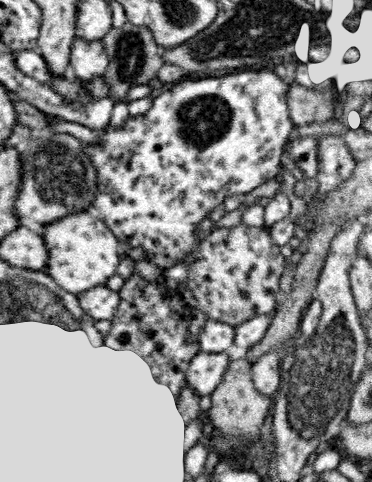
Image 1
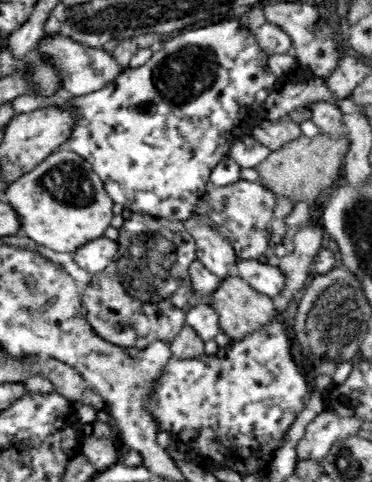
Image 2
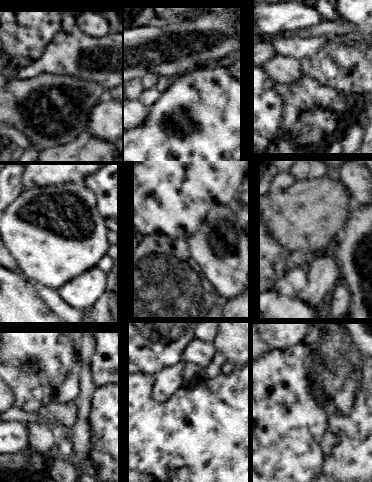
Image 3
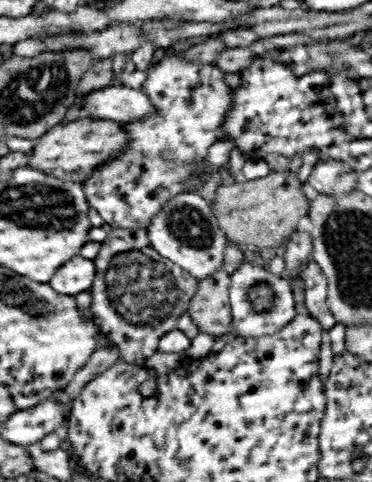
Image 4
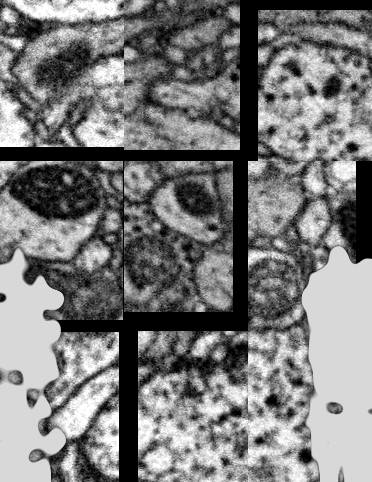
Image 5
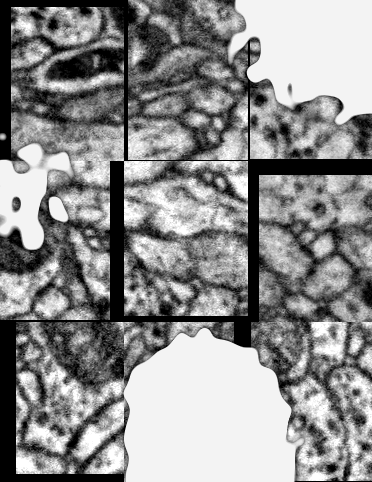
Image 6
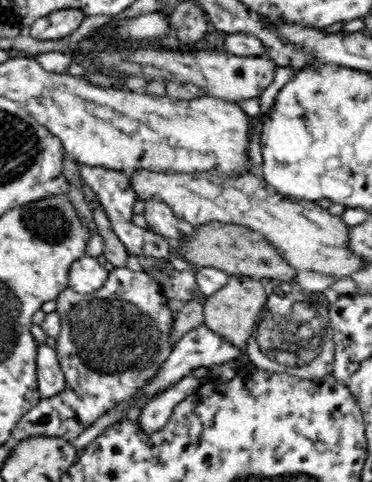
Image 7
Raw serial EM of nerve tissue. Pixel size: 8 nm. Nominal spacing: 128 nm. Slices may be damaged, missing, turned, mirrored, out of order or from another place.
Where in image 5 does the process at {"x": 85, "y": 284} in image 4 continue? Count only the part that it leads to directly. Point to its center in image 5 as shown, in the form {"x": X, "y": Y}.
{"x": 96, "y": 255}

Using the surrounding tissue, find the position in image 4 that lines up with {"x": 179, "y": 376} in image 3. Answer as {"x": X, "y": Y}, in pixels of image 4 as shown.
{"x": 163, "y": 365}

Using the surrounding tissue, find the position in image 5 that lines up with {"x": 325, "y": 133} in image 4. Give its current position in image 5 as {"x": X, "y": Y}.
{"x": 365, "y": 129}

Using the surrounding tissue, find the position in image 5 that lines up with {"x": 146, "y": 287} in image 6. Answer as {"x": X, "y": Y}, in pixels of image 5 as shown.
{"x": 151, "y": 231}

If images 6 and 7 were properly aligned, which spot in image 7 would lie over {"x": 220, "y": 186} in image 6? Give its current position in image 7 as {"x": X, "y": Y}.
{"x": 258, "y": 174}

